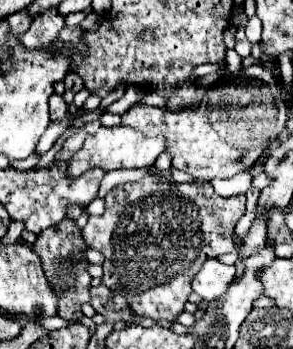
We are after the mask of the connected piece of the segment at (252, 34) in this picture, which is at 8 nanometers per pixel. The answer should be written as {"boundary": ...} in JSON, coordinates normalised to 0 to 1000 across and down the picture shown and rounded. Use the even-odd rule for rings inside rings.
{"boundary":[[[860,49],[840,72],[840,106],[846,117],[867,129],[867,123],[887,123],[887,95],[894,95],[894,72],[887,72],[887,54],[881,49]]]}

